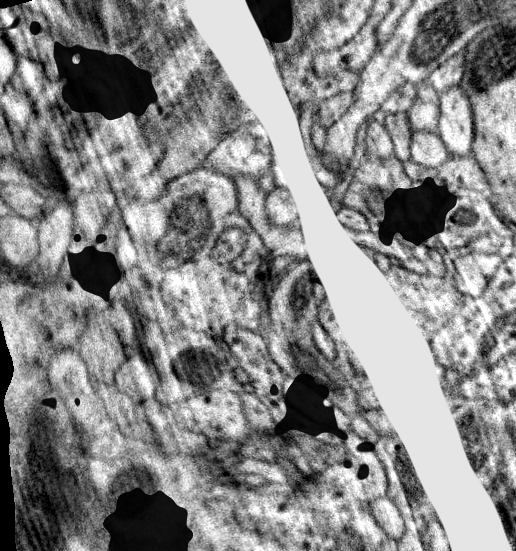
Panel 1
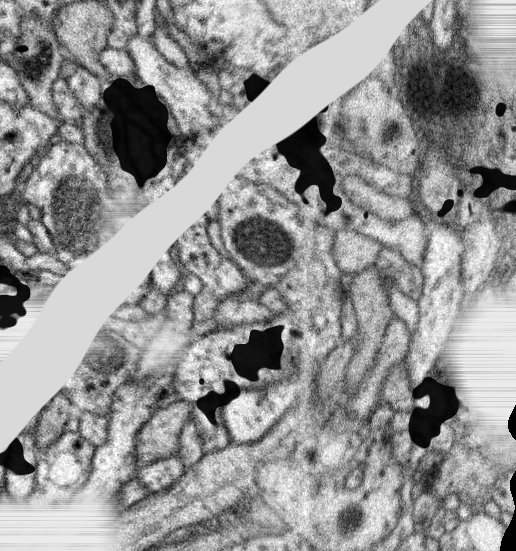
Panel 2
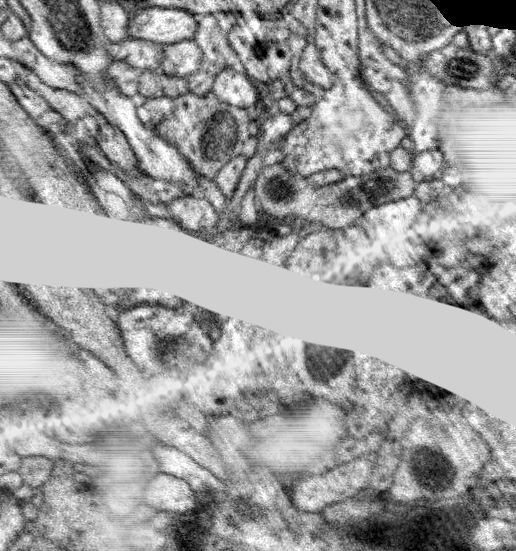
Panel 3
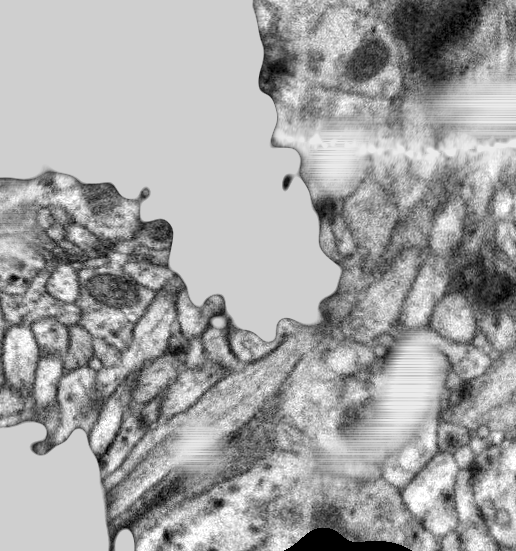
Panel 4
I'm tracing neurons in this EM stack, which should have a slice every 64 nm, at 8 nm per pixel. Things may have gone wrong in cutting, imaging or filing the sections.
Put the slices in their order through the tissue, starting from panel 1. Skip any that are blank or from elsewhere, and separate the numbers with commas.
1, 3, 4, 2

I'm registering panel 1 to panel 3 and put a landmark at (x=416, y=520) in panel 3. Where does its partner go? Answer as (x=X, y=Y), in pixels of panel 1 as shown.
(x=70, y=492)

